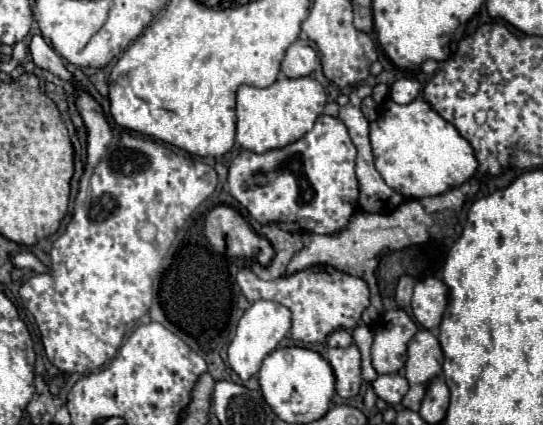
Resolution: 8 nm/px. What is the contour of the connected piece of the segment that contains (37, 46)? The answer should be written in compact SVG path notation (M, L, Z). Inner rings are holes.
M40 34L32 36L30 40L30 55L38 68L48 70L62 80L72 80L72 74L62 66L62 60L56 50Z

